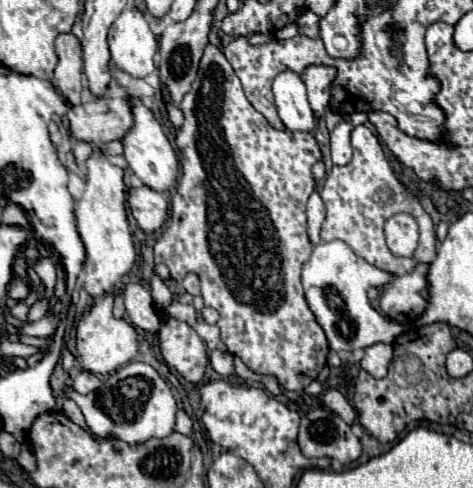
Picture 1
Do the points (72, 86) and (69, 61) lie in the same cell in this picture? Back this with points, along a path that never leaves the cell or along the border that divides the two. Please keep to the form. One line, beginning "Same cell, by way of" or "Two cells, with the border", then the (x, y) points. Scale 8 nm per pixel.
Same cell, by way of (72, 74)

